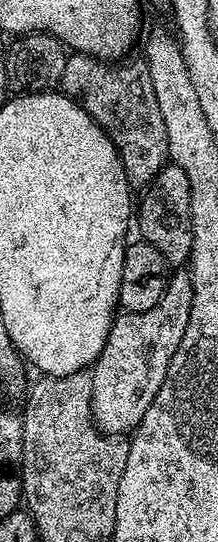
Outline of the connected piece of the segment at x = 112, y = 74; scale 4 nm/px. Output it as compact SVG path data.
M68 55L59 88L63 95L76 100L87 111L89 118L93 118L101 130L105 130L119 151L128 184L146 186L169 162L165 121L161 118L161 106L157 106L157 98L153 94L147 64L142 58L130 59L108 62L98 56Z

